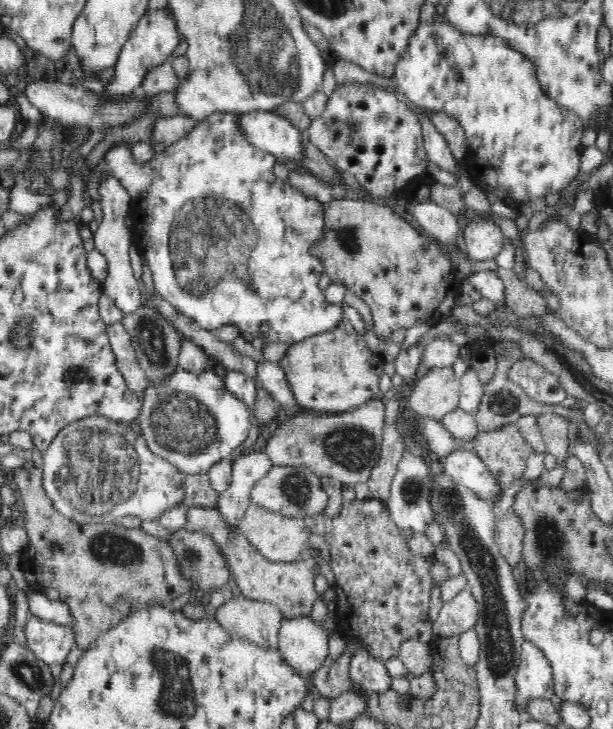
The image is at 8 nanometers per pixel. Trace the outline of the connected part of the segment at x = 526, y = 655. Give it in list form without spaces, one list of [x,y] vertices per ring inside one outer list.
[[[524,638],[521,644],[521,663],[517,674],[517,685],[520,696],[518,701],[520,701],[521,710],[521,700],[526,696],[550,699],[555,694],[553,668],[550,661],[542,650],[527,638]]]

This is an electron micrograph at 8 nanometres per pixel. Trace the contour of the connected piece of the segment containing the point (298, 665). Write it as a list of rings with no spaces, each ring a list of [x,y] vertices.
[[[311,618],[283,619],[276,636],[277,648],[296,675],[310,677],[328,652],[327,637]]]

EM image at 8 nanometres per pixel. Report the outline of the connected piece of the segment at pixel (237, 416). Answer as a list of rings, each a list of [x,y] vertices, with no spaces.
[[[212,358],[196,372],[176,367],[174,372],[154,378],[144,378],[144,388],[140,395],[138,428],[140,436],[144,436],[147,448],[163,460],[166,460],[175,470],[184,476],[209,476],[212,466],[222,460],[230,460],[231,454],[248,436],[250,423],[255,418],[252,407],[240,400],[231,390],[227,389],[224,369]]]

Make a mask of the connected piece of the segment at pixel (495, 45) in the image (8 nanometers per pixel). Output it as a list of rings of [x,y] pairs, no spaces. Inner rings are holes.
[[[448,20],[444,22],[432,22],[432,24],[420,24],[415,28],[415,32],[411,34],[407,48],[403,54],[397,58],[394,64],[394,72],[392,78],[394,82],[402,89],[404,96],[414,104],[420,107],[422,111],[431,116],[448,116],[458,122],[462,133],[464,133],[464,141],[466,146],[464,156],[459,159],[460,164],[463,164],[472,180],[472,183],[477,186],[483,186],[484,189],[490,189],[494,194],[497,194],[502,200],[519,200],[528,201],[534,200],[537,197],[544,197],[550,192],[558,192],[564,189],[579,172],[580,160],[582,160],[582,151],[585,148],[582,145],[582,136],[586,127],[582,120],[576,117],[571,111],[564,109],[556,102],[545,90],[540,82],[535,62],[518,50],[512,49],[510,41],[504,37],[497,35],[472,35],[458,30]]]

